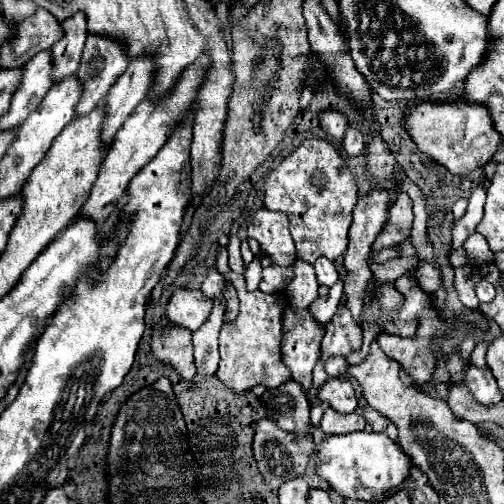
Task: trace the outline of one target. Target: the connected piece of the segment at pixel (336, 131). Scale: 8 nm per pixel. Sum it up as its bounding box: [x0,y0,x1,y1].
[318,109,348,141]

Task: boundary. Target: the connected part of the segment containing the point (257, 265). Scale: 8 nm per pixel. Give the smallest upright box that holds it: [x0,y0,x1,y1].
[244,250,265,291]

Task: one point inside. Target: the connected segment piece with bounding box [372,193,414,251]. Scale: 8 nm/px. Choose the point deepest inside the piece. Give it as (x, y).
(398, 227)

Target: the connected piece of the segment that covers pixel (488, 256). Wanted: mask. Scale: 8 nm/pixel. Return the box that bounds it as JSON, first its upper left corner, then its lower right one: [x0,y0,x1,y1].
[464,232,494,266]

